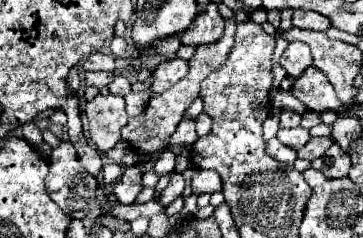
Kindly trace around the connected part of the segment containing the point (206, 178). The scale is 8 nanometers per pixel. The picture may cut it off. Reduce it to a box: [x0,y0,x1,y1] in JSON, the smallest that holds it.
[193,170,221,194]

